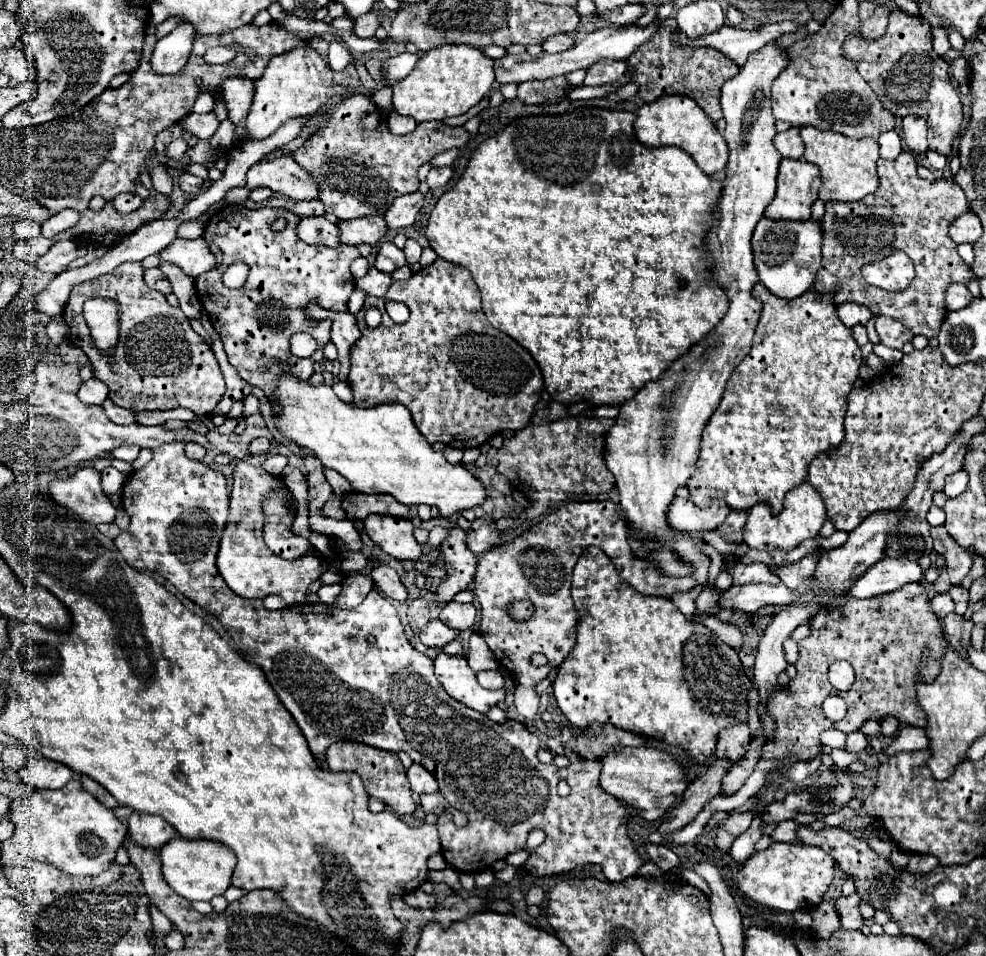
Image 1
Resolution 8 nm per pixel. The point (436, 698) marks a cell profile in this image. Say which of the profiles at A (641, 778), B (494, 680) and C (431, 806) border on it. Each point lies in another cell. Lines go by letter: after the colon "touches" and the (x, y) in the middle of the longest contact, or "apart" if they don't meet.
A: touches (602, 787)
B: apart
C: touches (444, 798)

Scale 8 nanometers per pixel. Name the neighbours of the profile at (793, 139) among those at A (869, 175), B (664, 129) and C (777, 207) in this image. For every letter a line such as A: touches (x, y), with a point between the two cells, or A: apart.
A: touches (802, 142)
B: apart
C: touches (791, 159)

